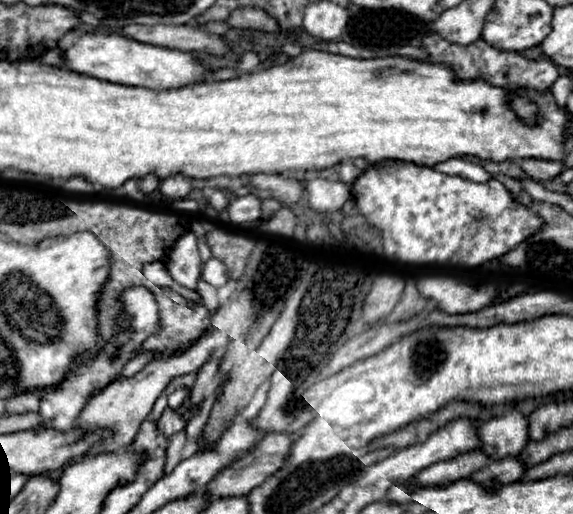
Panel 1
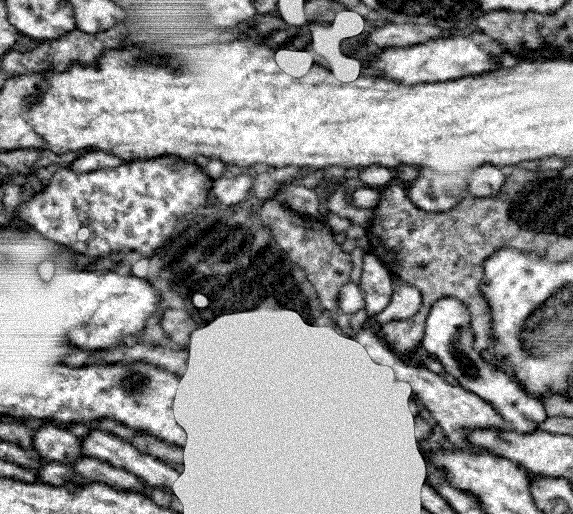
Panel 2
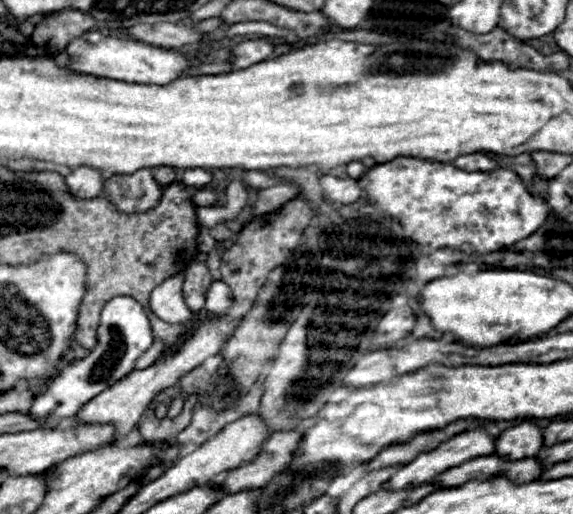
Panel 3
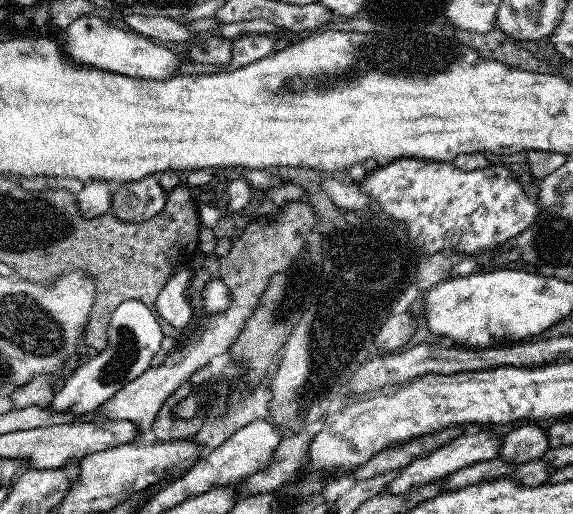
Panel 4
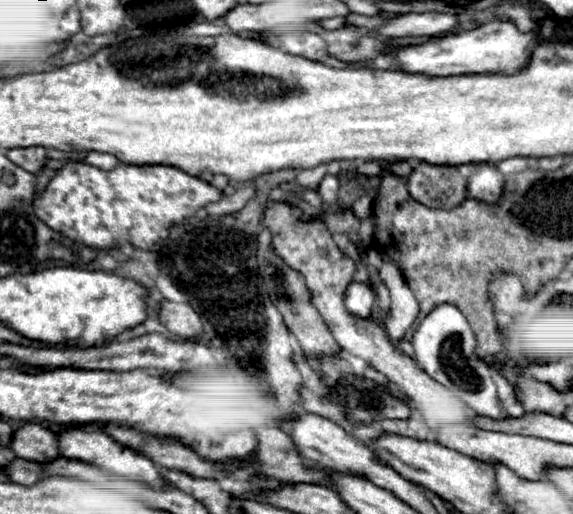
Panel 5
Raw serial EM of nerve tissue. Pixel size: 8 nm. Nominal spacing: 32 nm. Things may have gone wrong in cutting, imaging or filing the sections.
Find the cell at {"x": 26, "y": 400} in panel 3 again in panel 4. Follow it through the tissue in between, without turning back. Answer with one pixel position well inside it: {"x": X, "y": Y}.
{"x": 41, "y": 391}

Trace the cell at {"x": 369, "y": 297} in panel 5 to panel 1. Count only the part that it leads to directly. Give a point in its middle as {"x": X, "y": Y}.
{"x": 215, "y": 272}

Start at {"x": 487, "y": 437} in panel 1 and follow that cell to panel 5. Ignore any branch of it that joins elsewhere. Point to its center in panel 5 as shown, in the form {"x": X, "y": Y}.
{"x": 31, "y": 441}

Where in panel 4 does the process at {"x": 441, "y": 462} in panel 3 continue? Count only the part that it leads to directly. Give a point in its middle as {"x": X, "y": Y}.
{"x": 471, "y": 448}

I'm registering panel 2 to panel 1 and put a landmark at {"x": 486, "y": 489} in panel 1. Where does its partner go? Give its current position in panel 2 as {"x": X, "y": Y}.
{"x": 79, "y": 494}

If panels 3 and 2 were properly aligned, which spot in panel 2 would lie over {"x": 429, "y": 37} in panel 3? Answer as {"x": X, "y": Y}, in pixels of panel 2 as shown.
{"x": 143, "y": 37}

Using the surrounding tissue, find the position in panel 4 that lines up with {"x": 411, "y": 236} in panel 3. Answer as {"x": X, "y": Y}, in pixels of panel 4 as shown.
{"x": 411, "y": 242}

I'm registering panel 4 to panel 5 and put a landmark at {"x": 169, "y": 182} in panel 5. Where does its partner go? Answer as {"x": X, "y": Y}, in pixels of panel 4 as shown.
{"x": 406, "y": 175}

